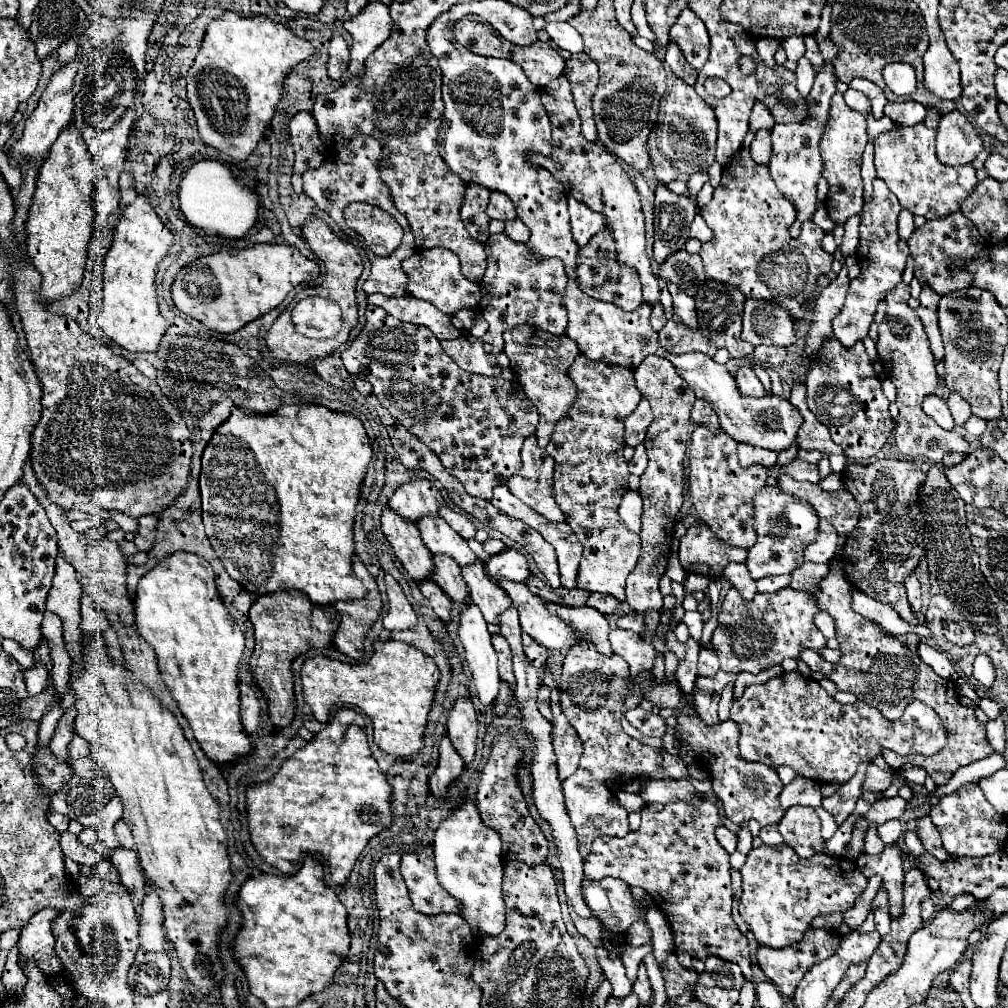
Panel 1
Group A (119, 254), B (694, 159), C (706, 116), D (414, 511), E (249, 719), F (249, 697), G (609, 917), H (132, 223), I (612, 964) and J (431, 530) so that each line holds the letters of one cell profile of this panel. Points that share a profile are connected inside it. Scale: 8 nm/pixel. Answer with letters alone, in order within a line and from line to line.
A H
B C
D
E F
G
I
J

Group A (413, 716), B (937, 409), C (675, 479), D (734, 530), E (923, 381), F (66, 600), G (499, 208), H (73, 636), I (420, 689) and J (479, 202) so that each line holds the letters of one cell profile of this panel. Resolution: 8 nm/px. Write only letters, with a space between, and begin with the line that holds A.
A I
B
C
D
E
F H
G
J

